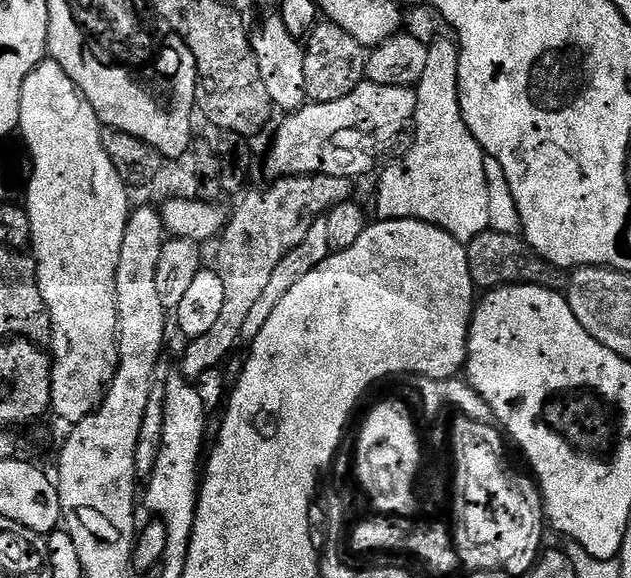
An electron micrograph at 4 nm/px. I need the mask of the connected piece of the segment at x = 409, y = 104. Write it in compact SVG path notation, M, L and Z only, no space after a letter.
M367 81L336 101L316 101L308 103L294 113L284 116L279 130L275 133L275 142L271 145L271 154L267 157L267 169L272 178L279 179L296 175L318 175L324 173L330 177L349 177L358 179L362 173L371 173L379 165L379 160L390 149L399 145L403 132L408 132L415 115L414 100L403 101L404 90L398 85L378 85Z

